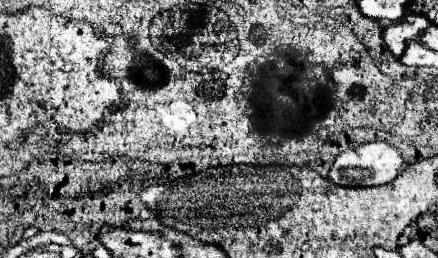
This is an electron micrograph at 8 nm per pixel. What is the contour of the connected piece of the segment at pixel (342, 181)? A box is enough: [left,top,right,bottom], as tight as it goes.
[327,142,405,186]

